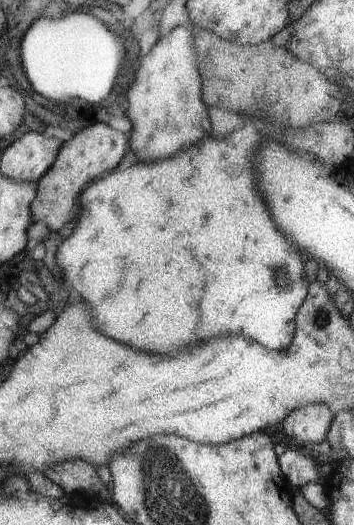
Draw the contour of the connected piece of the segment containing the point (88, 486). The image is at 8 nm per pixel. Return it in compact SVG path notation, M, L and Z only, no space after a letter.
M79 459L49 467L45 471L45 477L49 477L65 493L85 491L87 495L97 494L101 501L110 501L110 492L97 477L93 465Z

